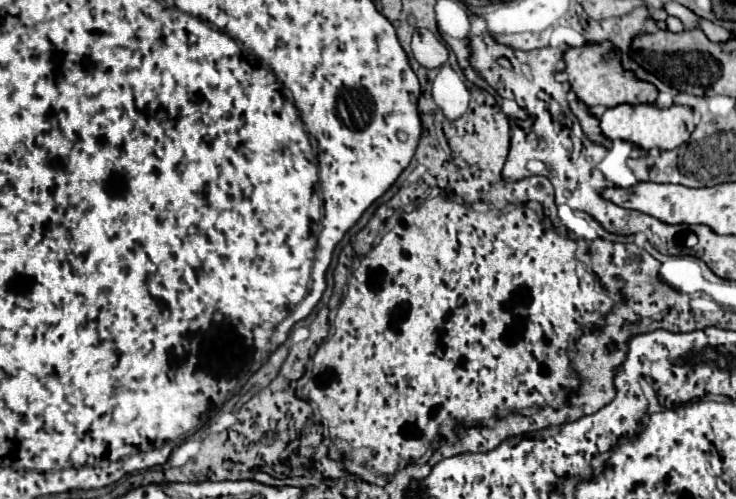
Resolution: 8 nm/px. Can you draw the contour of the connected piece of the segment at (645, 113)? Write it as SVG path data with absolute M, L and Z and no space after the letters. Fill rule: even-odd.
M626 105L626 107L610 107L606 109L600 117L600 131L606 139L610 141L630 141L636 147L650 151L650 149L660 149L660 151L670 151L682 143L688 141L688 137L694 131L694 119L692 111L682 105L672 105L668 109L658 109L656 105Z

